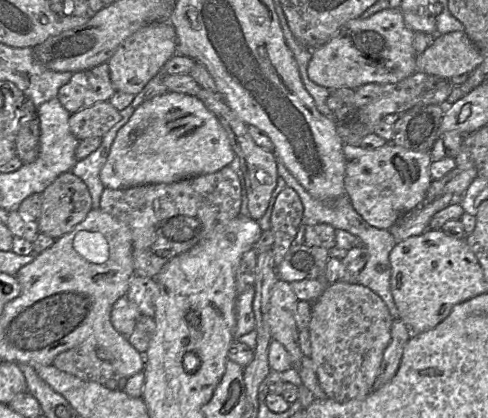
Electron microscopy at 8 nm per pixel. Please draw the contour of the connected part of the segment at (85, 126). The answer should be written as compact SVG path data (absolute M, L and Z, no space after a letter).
M104 101L71 114L69 127L79 141L102 138L119 120L120 112L109 101Z

